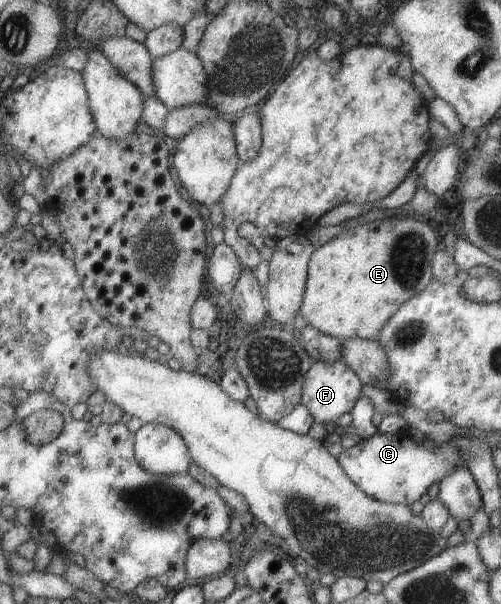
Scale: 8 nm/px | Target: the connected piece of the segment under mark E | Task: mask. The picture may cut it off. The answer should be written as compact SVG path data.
M392 216L366 224L347 227L322 246L316 246L307 263L307 278L299 314L313 329L342 340L362 338L376 341L384 322L400 308L402 302L422 292L430 280L431 263L438 249L439 234L429 222L413 216Z

